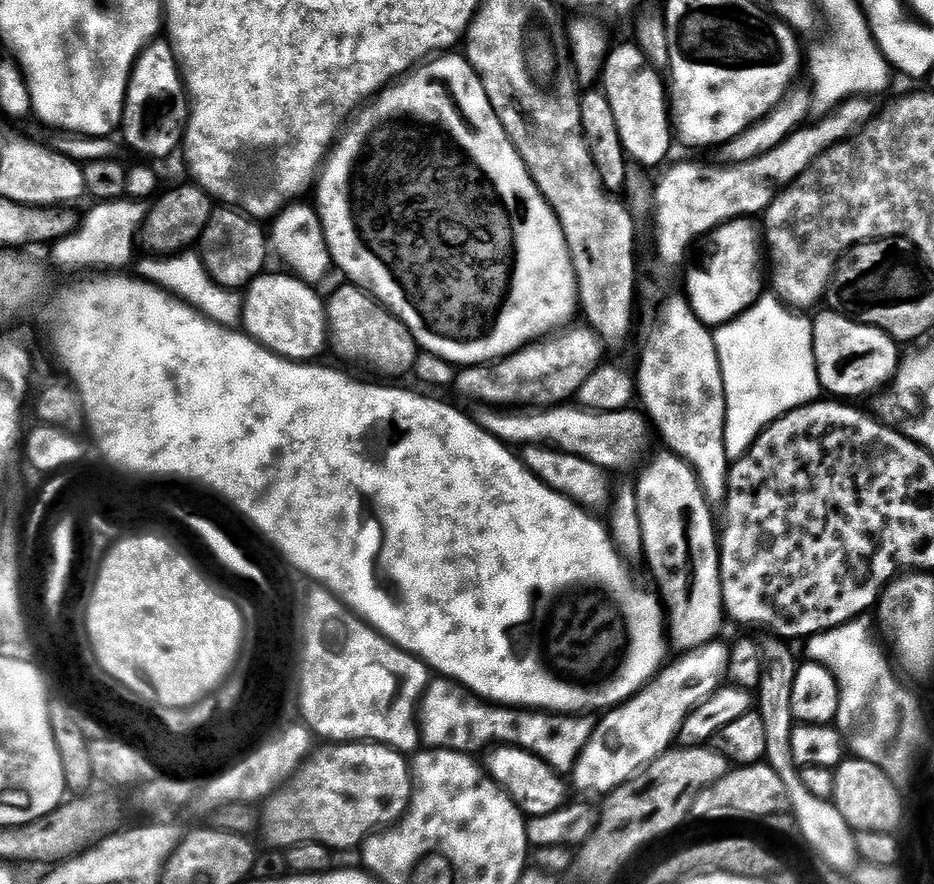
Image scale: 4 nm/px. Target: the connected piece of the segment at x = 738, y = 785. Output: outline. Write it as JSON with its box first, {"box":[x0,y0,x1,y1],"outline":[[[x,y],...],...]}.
{"box":[691,762,789,820],"outline":[[[767,762],[733,767],[726,778],[718,778],[694,798],[691,819],[696,820],[760,820],[779,816],[789,807],[786,782]]]}

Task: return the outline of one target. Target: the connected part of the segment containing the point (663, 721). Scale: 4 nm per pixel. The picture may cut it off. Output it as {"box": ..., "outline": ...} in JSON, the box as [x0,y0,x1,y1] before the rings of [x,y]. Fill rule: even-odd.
{"box":[571,643,730,794],"outline":[[[720,643],[687,649],[681,660],[673,659],[637,696],[603,713],[595,721],[590,742],[586,742],[578,762],[572,767],[571,787],[573,784],[580,792],[610,794],[636,779],[663,752],[669,751],[677,743],[690,713],[715,695],[729,679],[730,648],[727,643]]]}

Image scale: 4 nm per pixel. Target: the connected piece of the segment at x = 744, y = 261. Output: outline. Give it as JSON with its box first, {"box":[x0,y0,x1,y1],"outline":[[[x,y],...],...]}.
{"box":[686,219,766,326],"outline":[[[755,219],[731,220],[707,237],[708,257],[701,268],[688,276],[686,299],[696,316],[707,326],[729,324],[741,316],[766,288],[766,272],[760,269],[762,256],[762,228]]]}

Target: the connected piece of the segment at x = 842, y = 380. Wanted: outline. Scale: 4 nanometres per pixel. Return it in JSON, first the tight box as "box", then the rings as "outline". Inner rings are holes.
{"box":[812,310,902,398],"outline":[[[831,310],[823,311],[812,320],[814,358],[821,389],[832,398],[852,398],[848,396],[868,396],[883,384],[891,385],[902,359],[902,352],[896,349],[897,341],[874,326],[859,324]]]}

